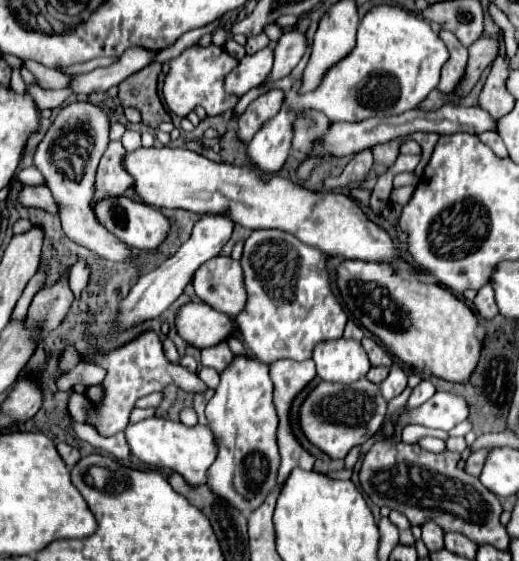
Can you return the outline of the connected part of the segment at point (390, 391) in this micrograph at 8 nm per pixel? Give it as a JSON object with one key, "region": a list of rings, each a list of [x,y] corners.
{"region":[[[393,364],[389,376],[381,382],[381,392],[383,392],[385,400],[399,396],[405,388],[407,388],[407,374],[403,372],[403,368],[399,364]]]}

